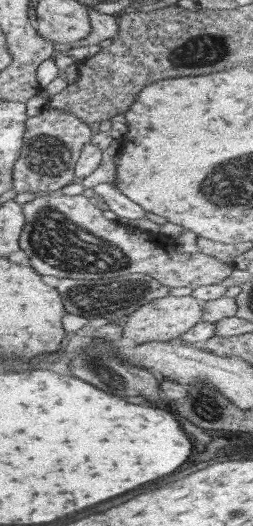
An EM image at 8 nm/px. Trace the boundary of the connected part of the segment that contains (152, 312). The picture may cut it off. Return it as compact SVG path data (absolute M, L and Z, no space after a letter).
M191 294L187 296L163 295L161 298L153 299L127 315L124 327L121 328L121 337L132 339L136 345L147 341L171 341L175 340L188 331L193 325L201 321L200 313L204 301Z

